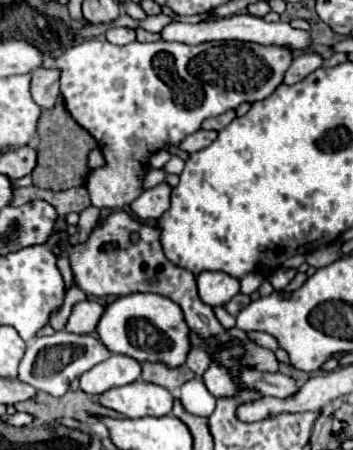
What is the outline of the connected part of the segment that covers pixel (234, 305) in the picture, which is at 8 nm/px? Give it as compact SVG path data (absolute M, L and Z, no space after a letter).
M236 294L224 308L226 308L226 312L228 314L232 314L232 316L238 316L238 312L242 310L242 308L246 308L248 304L252 302L252 298L250 296L246 296L246 294Z

